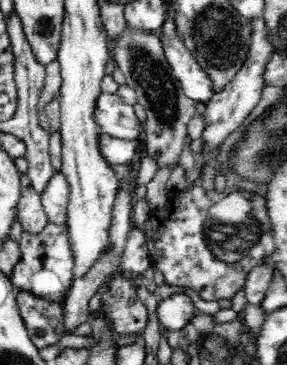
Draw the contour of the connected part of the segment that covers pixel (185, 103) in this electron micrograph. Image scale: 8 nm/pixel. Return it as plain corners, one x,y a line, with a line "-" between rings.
132,30
123,31
116,43
111,44
112,60
125,75
126,84
137,94
137,103
144,105
146,121
143,124
143,156
153,159
157,170
178,167
178,159
186,141
186,125
194,117
194,100
182,89
178,78
172,74
168,60
164,58
162,42
152,32

